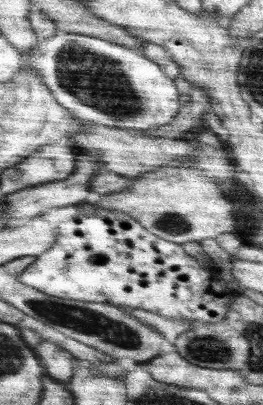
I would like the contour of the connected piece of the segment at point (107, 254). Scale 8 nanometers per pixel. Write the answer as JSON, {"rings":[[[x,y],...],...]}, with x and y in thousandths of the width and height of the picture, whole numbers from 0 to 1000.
{"rings":[[[266,506],[198,514],[133,536],[213,558],[217,590],[209,605],[179,622],[152,627],[118,657],[103,657],[65,679],[84,701],[156,716],[175,726],[255,731],[308,746],[369,746],[433,751],[464,758],[536,760],[627,785],[764,790],[787,800],[825,800],[867,780],[871,756],[901,731],[935,721],[916,701],[886,706],[878,696],[844,696],[837,664],[779,662],[734,632],[719,632],[688,602],[650,598],[582,580],[582,573],[483,528],[392,514],[304,514]]]}

